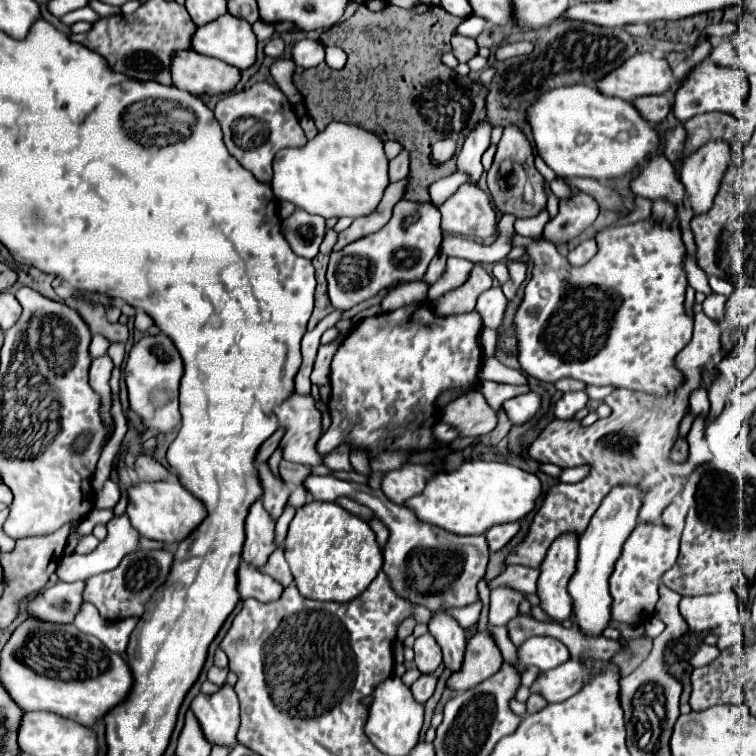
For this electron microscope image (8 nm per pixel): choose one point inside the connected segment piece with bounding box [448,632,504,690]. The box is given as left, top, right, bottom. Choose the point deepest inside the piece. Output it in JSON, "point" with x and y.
{"point":[483,658]}

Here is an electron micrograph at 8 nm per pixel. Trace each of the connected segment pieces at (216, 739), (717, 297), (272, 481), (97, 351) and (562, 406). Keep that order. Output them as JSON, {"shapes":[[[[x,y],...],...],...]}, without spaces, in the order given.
{"shapes":[[[[224,684],[220,692],[212,696],[198,694],[190,710],[196,716],[202,734],[210,742],[210,746],[234,748],[238,744],[236,734],[240,728],[240,712],[234,688]]],[[[708,294],[702,302],[702,310],[712,316],[714,320],[718,320],[720,316],[724,316],[724,304],[726,304],[726,296],[722,294]]],[[[267,462],[259,465],[257,470],[258,476],[262,480],[262,486],[264,486],[264,496],[262,496],[264,508],[270,512],[270,516],[274,520],[278,520],[278,516],[282,514],[282,510],[284,510],[284,506],[288,502],[290,486],[286,486],[280,476],[274,476],[270,472]]],[[[94,334],[94,336],[92,336],[92,342],[90,342],[90,356],[92,356],[92,358],[104,356],[106,350],[108,350],[108,346],[110,346],[110,342],[108,342],[104,336]]],[[[566,392],[562,394],[562,398],[556,402],[554,414],[560,420],[570,420],[578,410],[582,410],[586,406],[586,394],[584,392]]]]}

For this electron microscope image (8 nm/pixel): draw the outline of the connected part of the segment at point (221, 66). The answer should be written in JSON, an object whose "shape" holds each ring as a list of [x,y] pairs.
{"shape":[[[180,50],[172,54],[172,84],[190,94],[214,96],[232,92],[240,80],[240,72],[224,60]]]}

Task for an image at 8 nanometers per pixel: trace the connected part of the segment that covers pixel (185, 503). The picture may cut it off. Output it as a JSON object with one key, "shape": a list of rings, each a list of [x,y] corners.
{"shape":[[[138,482],[128,488],[128,506],[126,514],[130,524],[146,538],[158,540],[164,544],[182,542],[188,532],[192,532],[204,518],[206,510],[204,504],[192,496],[180,482]]]}

